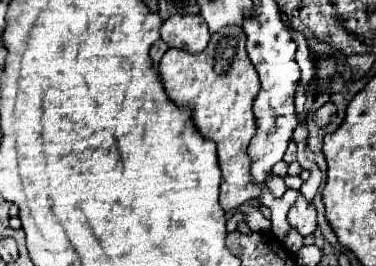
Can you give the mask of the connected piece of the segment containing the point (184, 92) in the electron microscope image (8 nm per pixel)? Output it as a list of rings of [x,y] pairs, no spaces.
[[[241,26],[221,28],[221,32],[211,34],[209,46],[205,52],[189,54],[179,48],[169,48],[159,62],[159,74],[165,84],[167,94],[173,98],[177,106],[193,108],[193,122],[197,130],[217,142],[217,156],[221,168],[221,194],[219,202],[225,212],[239,208],[243,202],[261,196],[261,204],[271,210],[273,234],[281,240],[289,232],[287,212],[297,200],[297,190],[287,190],[281,198],[275,198],[271,190],[265,186],[265,192],[253,184],[253,176],[249,172],[249,156],[247,146],[255,134],[255,118],[253,118],[253,100],[259,92],[259,76],[253,68],[247,52],[245,52],[245,32]]]

